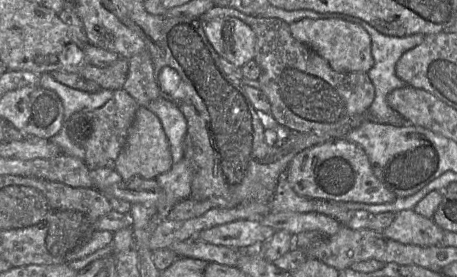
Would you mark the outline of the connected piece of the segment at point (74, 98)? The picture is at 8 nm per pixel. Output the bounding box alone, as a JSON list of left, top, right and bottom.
[40,73,114,124]

